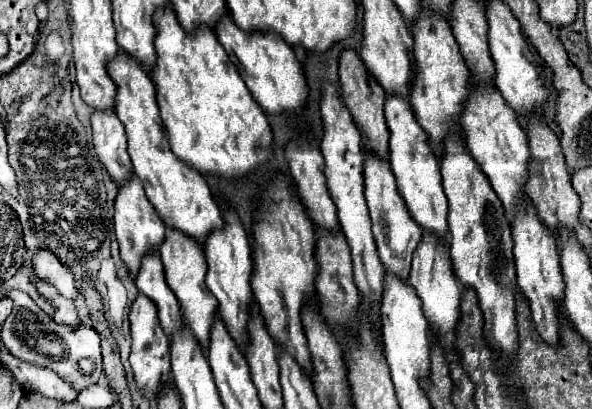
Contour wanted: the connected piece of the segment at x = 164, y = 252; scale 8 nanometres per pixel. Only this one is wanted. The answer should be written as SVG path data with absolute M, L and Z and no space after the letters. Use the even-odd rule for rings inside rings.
M166 228L166 236L158 248L158 254L160 254L162 264L164 264L166 282L182 306L182 316L190 324L194 336L200 340L202 348L206 350L218 304L216 304L214 296L210 296L210 290L206 288L206 282L204 282L204 276L206 276L204 250L200 248L200 244L196 240L192 240L192 236L186 236L184 232L178 232L174 228Z

